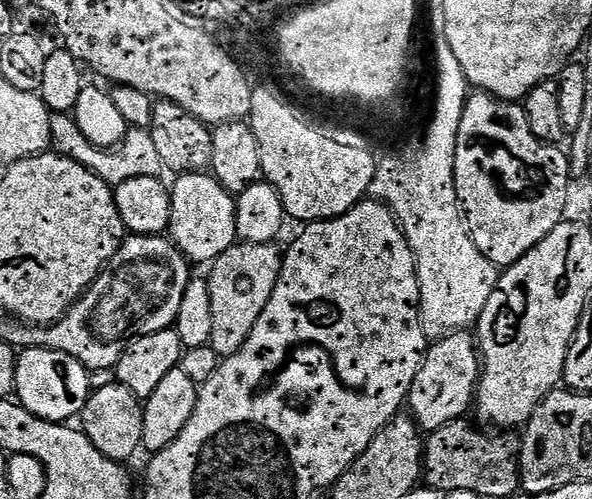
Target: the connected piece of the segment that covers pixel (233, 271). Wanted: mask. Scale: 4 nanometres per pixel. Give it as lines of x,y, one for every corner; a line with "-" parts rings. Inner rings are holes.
235,242
233,247
225,251
220,258
215,259
209,268
208,282
212,293
212,337
210,338
209,350
214,350
218,357
234,355
244,345
244,341
252,333
256,321
260,321
260,313
264,305
272,297
276,289
278,274
282,268
282,255
277,251
274,243
244,243

